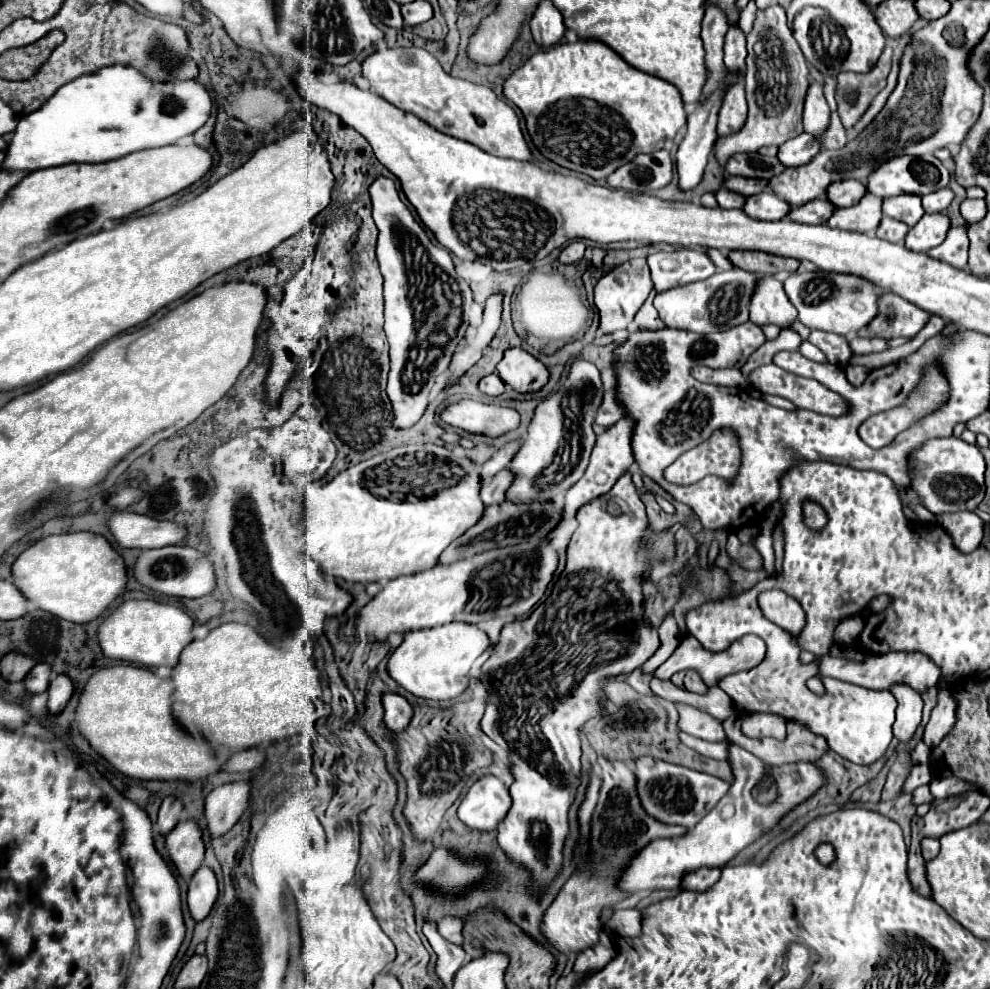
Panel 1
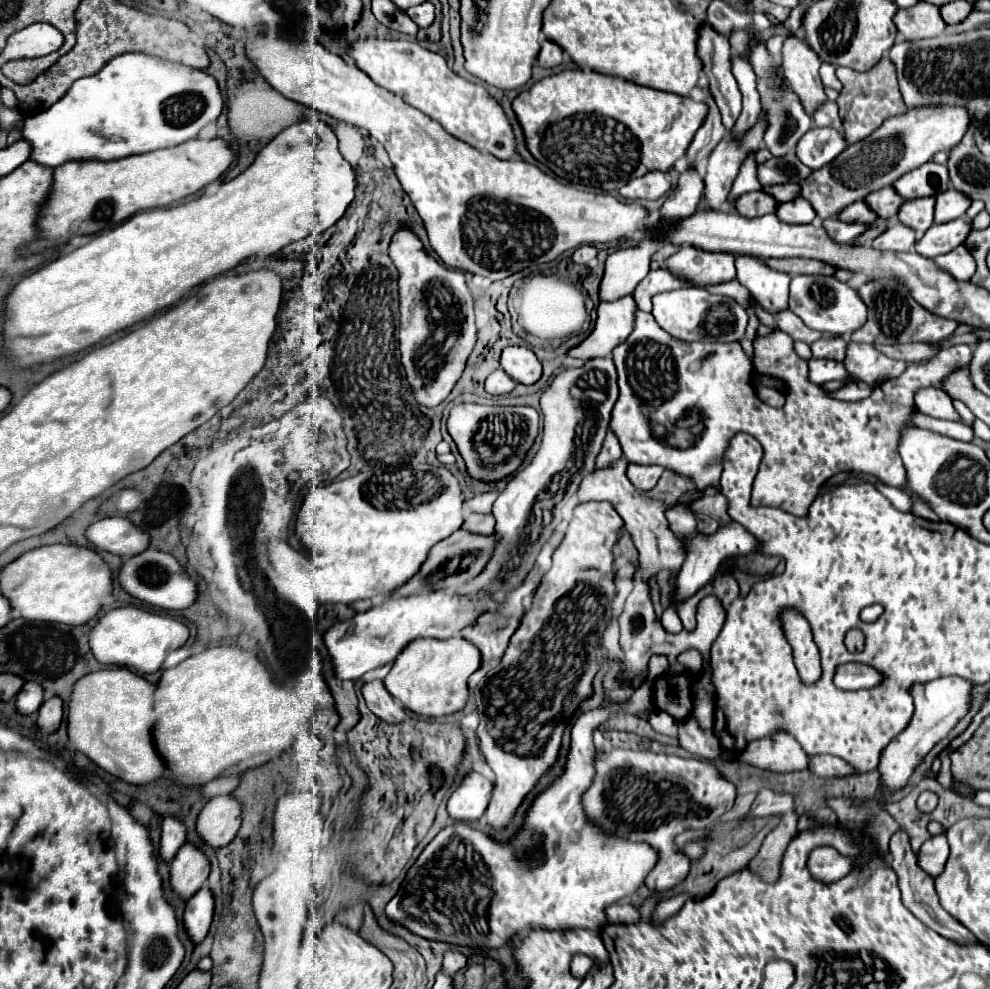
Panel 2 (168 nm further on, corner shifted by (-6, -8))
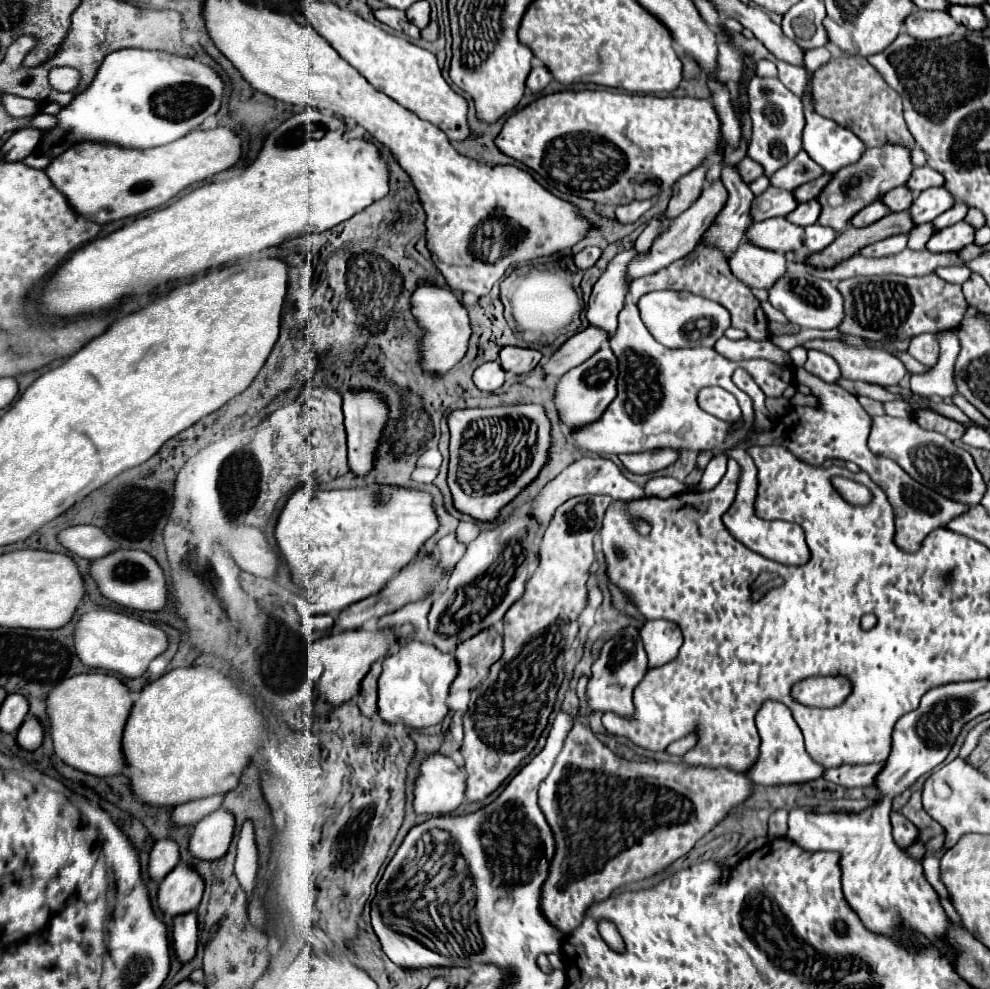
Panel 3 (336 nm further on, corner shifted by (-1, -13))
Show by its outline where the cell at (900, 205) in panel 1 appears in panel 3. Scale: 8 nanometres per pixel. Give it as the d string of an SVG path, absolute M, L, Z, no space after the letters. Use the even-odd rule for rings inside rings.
M928 188L914 198L914 204L908 208L910 216L914 216L914 224L920 226L924 222L932 222L944 210L954 204L954 196L946 192L946 188Z

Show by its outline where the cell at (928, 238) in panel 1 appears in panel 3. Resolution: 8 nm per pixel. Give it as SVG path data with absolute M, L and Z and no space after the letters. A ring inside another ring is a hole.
M958 222L932 234L926 244L928 252L958 252L960 248L974 242L974 228L966 222Z

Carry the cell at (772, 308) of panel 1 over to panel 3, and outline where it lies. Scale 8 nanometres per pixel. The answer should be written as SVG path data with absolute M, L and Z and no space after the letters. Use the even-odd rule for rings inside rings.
M748 242L740 244L728 264L734 276L748 288L770 290L770 284L786 274L786 258L782 252L770 252Z

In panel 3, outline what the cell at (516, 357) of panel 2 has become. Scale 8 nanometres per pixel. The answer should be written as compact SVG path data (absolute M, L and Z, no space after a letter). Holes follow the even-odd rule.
M508 346L508 348L502 348L500 352L500 366L512 374L528 374L530 370L536 368L540 358L542 354L538 350Z

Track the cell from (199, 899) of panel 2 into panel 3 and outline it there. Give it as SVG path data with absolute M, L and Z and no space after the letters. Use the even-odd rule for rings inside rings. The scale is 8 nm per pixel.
M196 912L180 914L174 918L174 950L182 962L188 962L196 954L198 946L198 916Z

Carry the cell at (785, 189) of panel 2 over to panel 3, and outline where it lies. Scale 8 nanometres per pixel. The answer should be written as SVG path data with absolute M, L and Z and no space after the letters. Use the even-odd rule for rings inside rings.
M824 174L824 176L820 176L820 178L816 178L814 182L808 182L808 184L798 186L798 188L794 190L794 198L796 198L798 202L808 202L808 200L816 198L816 196L820 194L820 190L826 186L828 180L830 180L830 174Z

